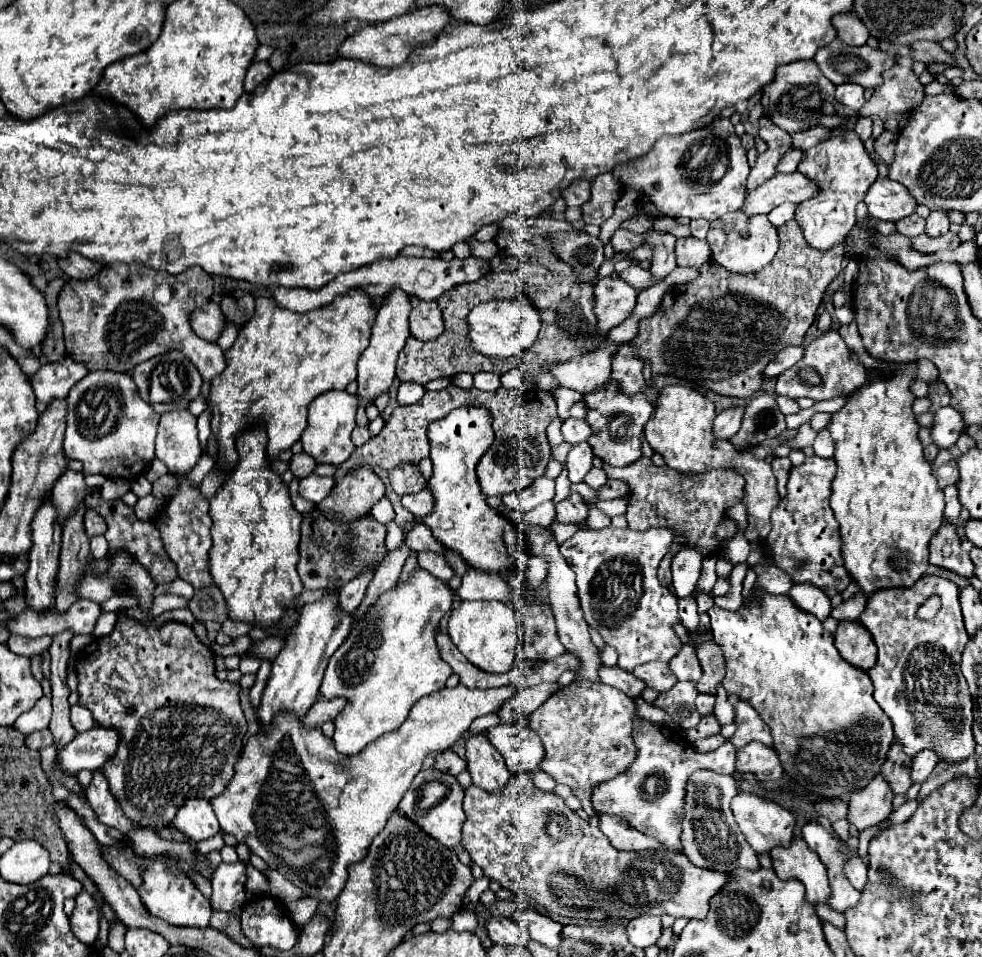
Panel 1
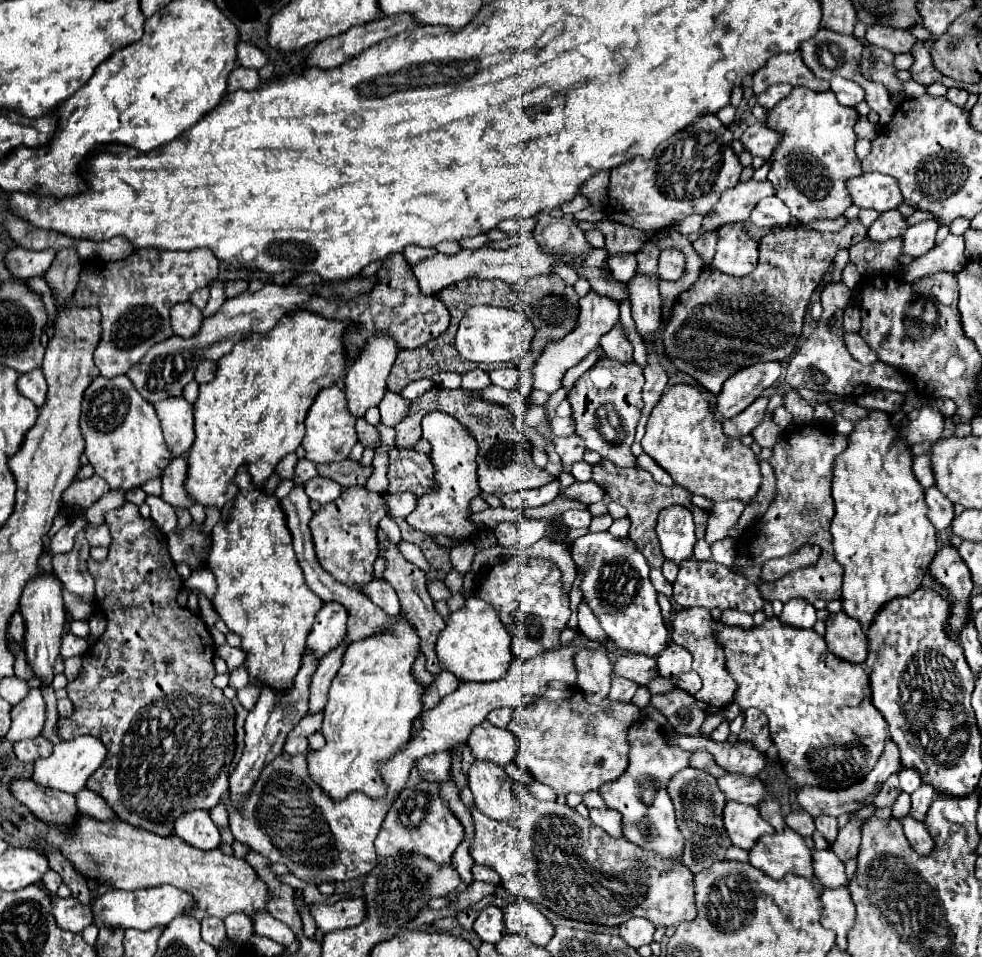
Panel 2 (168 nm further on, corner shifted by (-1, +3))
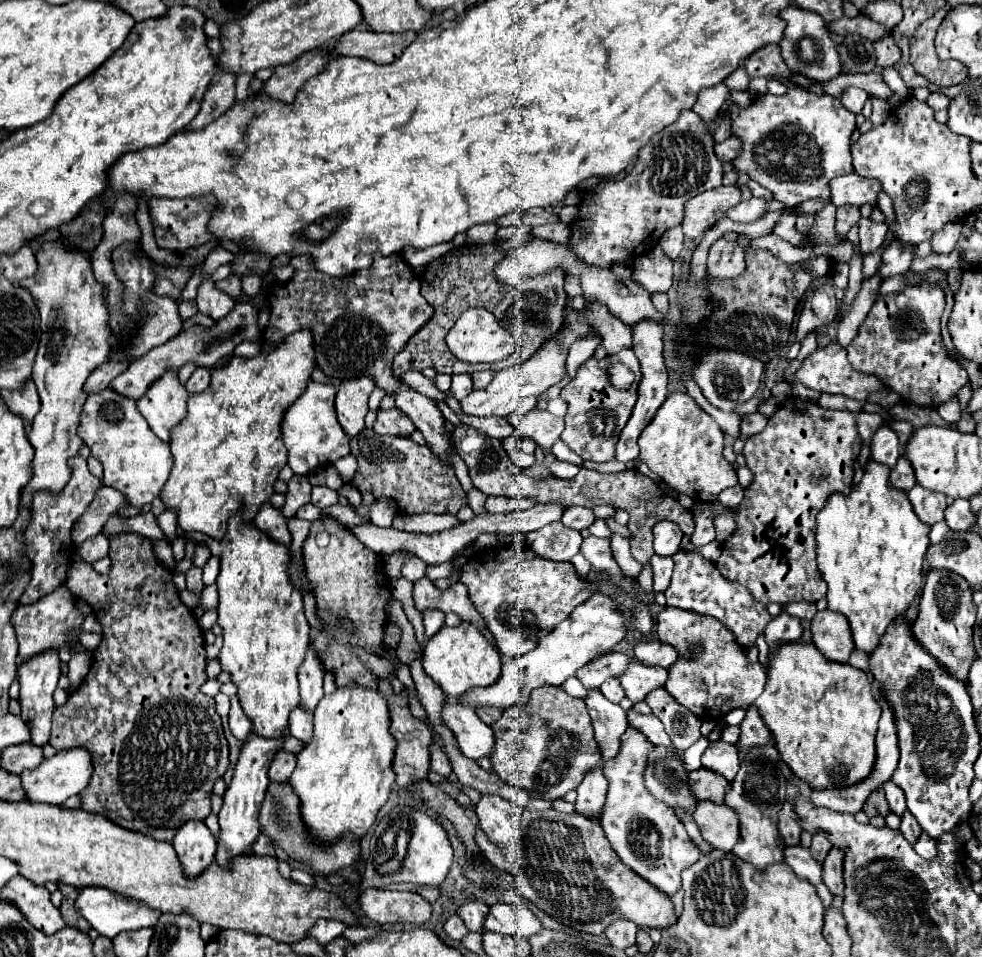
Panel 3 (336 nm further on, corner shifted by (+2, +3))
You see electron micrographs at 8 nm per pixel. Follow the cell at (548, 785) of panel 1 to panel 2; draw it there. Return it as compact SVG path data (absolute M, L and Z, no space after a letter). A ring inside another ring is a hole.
M514 763L506 765L506 767L504 767L504 771L506 771L506 773L508 773L508 777L510 777L510 779L514 779L516 783L532 783L532 781L534 781L528 773L524 775L524 771L522 771L522 769L514 767Z

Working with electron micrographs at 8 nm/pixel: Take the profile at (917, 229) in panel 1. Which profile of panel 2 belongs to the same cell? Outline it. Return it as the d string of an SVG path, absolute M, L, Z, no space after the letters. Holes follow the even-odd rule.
M894 209L894 211L886 211L882 213L868 229L868 235L872 241L888 241L888 239L894 239L894 237L902 237L904 231L908 229L904 217Z

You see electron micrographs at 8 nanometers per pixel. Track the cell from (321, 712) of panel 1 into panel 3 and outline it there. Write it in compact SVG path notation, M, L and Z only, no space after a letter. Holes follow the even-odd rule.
M281 749L275 755L275 759L273 759L271 767L269 767L269 779L271 781L287 781L291 777L295 765L297 765L295 753L289 753L289 751L283 751Z

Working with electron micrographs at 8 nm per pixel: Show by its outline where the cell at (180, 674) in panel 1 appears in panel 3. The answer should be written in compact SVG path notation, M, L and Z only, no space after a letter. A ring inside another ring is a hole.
M113 533L109 541L111 569L107 575L99 575L77 553L69 563L65 585L91 607L103 625L103 641L91 657L91 669L83 683L65 705L55 707L49 743L57 751L85 747L93 755L95 771L89 785L79 793L81 809L105 815L113 823L141 831L151 839L171 841L181 823L189 819L203 821L211 813L211 791L229 767L229 745L213 697L201 693L201 685L207 681L205 639L193 611L179 601L171 569L157 561L149 537Z

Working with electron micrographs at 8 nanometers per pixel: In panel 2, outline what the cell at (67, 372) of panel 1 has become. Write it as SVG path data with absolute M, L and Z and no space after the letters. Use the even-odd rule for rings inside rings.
M36 369L36 371L30 371L30 373L20 375L18 381L16 381L16 387L36 407L42 407L44 405L44 399L46 399L46 379L44 379L42 369Z

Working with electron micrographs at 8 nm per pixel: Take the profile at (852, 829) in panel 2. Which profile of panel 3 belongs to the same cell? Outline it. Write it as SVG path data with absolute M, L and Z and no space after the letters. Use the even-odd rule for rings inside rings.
M833 847L823 861L825 867L825 885L833 895L843 895L843 859L845 851L841 847Z

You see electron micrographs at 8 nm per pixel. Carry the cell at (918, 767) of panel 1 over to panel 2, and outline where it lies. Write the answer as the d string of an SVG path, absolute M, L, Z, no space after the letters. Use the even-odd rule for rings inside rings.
M902 769L902 771L900 771L900 775L898 775L902 793L912 795L912 793L920 787L920 777L922 777L922 775L920 775L916 769Z

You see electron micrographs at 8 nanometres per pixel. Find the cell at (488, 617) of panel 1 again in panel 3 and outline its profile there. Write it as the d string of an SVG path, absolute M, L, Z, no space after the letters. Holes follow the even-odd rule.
M461 621L455 627L443 625L427 643L423 651L423 669L431 675L441 689L447 691L449 699L463 695L471 687L493 685L501 675L501 653L497 647L483 635L479 627L469 621Z

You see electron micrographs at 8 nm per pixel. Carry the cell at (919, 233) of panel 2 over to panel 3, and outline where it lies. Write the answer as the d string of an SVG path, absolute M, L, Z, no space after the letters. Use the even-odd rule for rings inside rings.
M897 239L885 249L883 253L883 263L879 267L881 277L893 277L893 275L901 275L907 273L911 263L915 259L915 249L913 247L903 247Z

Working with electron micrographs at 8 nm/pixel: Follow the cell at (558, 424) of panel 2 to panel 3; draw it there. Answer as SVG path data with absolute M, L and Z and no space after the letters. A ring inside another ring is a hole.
M529 411L527 415L513 413L509 421L523 437L529 437L539 447L543 447L543 451L551 449L565 429L565 421L551 415L549 411Z

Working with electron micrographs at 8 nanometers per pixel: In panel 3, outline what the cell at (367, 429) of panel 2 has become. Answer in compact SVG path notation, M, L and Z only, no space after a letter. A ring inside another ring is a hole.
M373 429L361 431L351 439L351 453L359 461L359 469L353 477L353 485L359 491L371 491L377 499L395 499L399 511L405 515L413 513L451 513L455 515L467 505L467 495L455 477L451 467L445 467L427 447L413 443L409 437L377 435Z

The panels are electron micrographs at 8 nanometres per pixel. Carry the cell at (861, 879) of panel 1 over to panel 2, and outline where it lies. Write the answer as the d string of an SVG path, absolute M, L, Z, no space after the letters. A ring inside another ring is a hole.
M830 849L826 851L812 851L812 863L814 863L814 877L822 883L824 889L828 887L842 887L846 885L846 873L844 863L832 855Z

